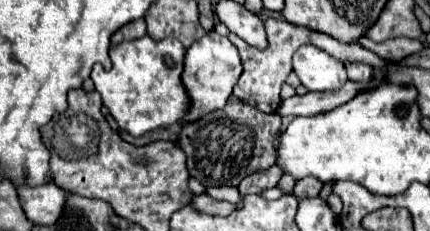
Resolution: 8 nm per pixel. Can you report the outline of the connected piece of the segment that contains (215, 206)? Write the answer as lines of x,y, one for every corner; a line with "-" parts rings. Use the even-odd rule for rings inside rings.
209,193
193,195
191,205
197,207
199,213
207,213
207,215
231,215
235,209
235,205
231,205
227,201
215,201

